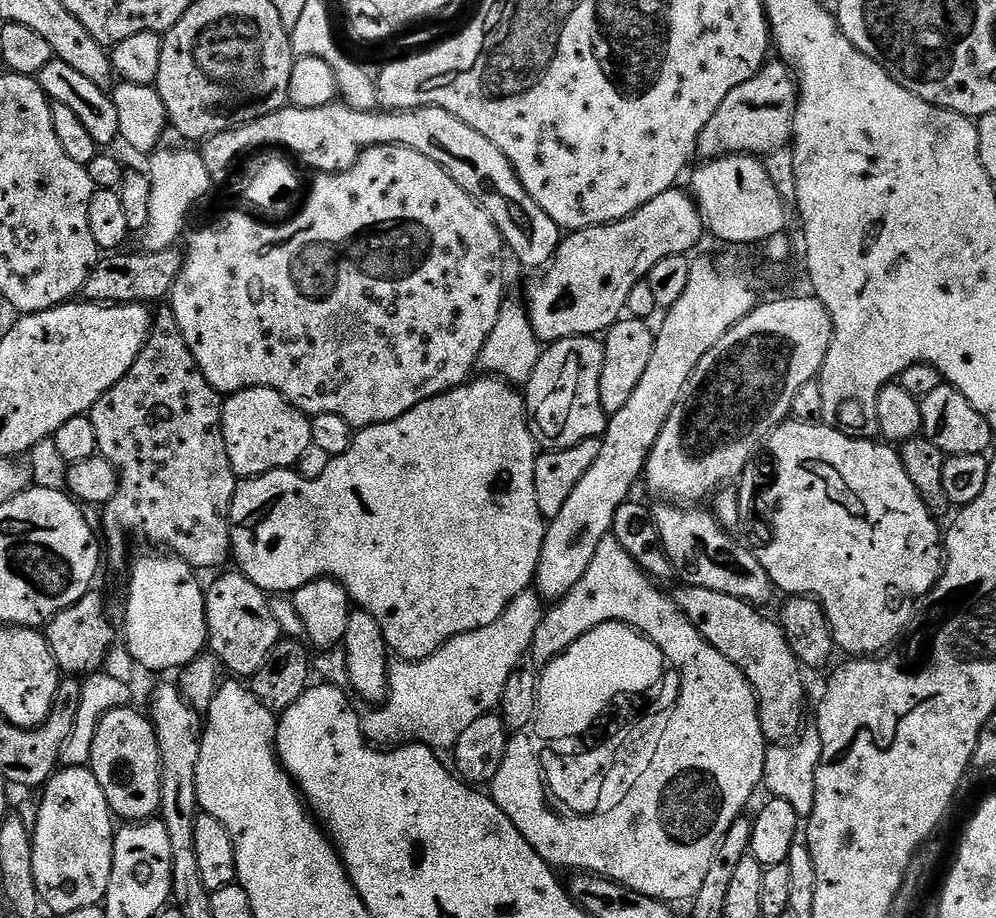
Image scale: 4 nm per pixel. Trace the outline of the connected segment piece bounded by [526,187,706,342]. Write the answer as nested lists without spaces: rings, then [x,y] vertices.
[[[679,187],[666,190],[624,220],[599,224],[593,228],[576,228],[561,239],[554,263],[541,275],[545,276],[537,284],[529,286],[528,296],[526,295],[528,316],[532,320],[534,334],[541,342],[555,342],[571,336],[595,337],[597,334],[607,333],[625,315],[633,299],[632,291],[635,290],[636,283],[639,280],[641,283],[648,272],[654,270],[657,262],[662,262],[662,258],[667,256],[691,253],[691,248],[706,236],[706,225],[695,199],[687,191],[680,191]]]

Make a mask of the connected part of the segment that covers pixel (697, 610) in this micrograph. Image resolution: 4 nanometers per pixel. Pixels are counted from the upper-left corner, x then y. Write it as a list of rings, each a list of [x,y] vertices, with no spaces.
[[[680,586],[680,589],[674,592],[674,599],[676,605],[687,614],[692,625],[702,634],[702,638],[706,638],[706,642],[710,642],[710,646],[714,646],[718,654],[730,658],[730,662],[734,662],[734,666],[738,666],[738,670],[742,670],[742,674],[750,682],[750,686],[756,692],[756,709],[760,712],[760,725],[765,741],[791,741],[801,731],[800,723],[804,720],[805,673],[800,661],[796,659],[794,650],[790,650],[790,642],[786,642],[784,629],[773,617],[771,620],[770,617],[763,616],[760,613],[763,611],[757,605],[747,604],[742,598],[734,598],[718,590]]]

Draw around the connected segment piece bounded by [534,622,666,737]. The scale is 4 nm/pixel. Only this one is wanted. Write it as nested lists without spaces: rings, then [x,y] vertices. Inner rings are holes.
[[[618,622],[603,623],[594,630],[574,642],[558,659],[554,659],[541,671],[539,677],[539,702],[536,707],[535,720],[540,735],[547,737],[569,736],[588,727],[589,721],[596,716],[597,711],[605,704],[605,700],[615,696],[618,692],[631,691],[632,689],[645,688],[654,684],[656,676],[666,670],[666,661],[662,650],[654,646],[648,637],[637,632],[629,624]]]

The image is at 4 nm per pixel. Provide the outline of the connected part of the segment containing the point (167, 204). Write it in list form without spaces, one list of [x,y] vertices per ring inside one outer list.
[[[161,147],[151,153],[152,172],[150,179],[150,218],[144,228],[142,239],[143,247],[149,252],[161,252],[173,247],[176,239],[185,231],[184,223],[188,220],[188,211],[192,204],[196,204],[208,191],[214,188],[210,173],[206,170],[206,162],[202,162],[199,151],[188,148]]]

